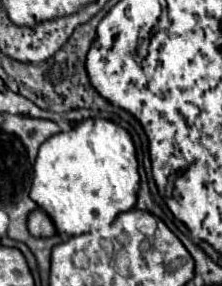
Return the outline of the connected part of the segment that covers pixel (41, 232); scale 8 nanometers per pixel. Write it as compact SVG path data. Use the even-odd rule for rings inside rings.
M36 208L30 216L28 216L28 230L32 236L36 238L50 238L56 234L56 228L52 224L52 220L48 218L48 214L40 208Z

